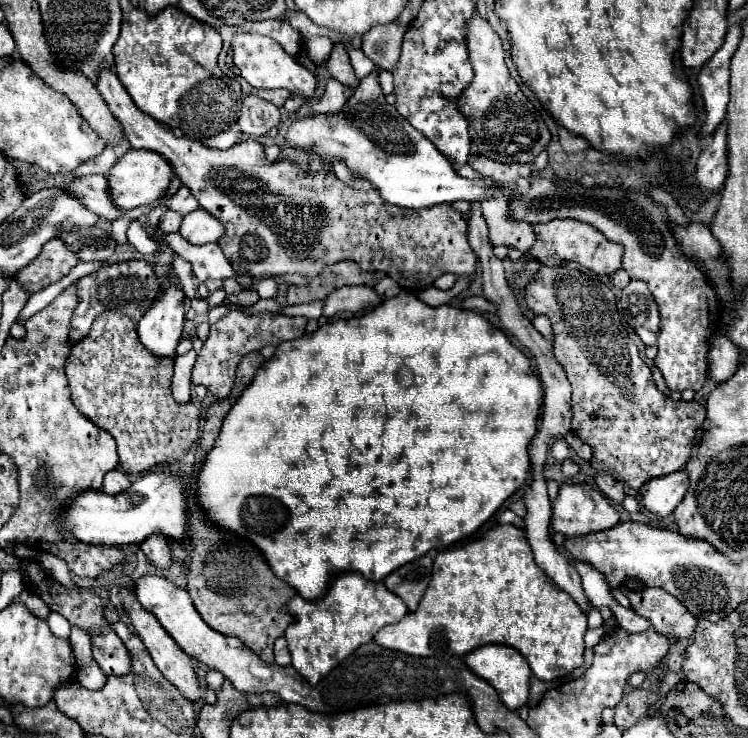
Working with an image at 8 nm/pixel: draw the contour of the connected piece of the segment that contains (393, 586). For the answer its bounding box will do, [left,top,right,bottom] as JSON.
[383,555,433,611]

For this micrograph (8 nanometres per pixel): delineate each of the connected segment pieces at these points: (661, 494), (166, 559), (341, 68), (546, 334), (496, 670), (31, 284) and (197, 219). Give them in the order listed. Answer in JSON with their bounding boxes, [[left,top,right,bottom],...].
[[639,469,687,517],[139,537,173,569],[327,45,359,87],[532,315,553,341],[465,645,531,711],[15,239,79,295],[179,209,223,245]]

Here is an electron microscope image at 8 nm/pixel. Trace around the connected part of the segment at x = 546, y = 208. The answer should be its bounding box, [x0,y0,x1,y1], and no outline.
[509,179,721,391]

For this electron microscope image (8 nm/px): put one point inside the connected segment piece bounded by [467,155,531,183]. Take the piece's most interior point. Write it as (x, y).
(501, 172)

